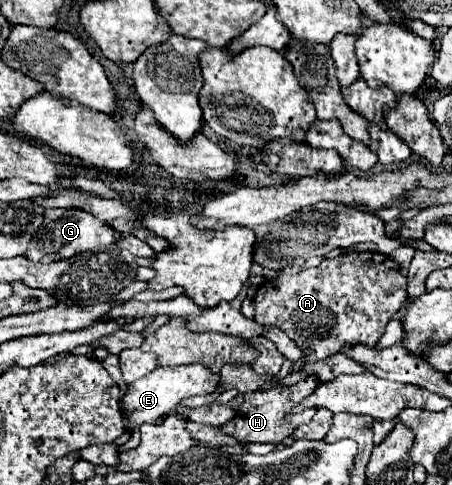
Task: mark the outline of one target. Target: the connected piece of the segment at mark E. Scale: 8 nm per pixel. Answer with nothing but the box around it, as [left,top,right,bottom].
[122,365,218,433]

